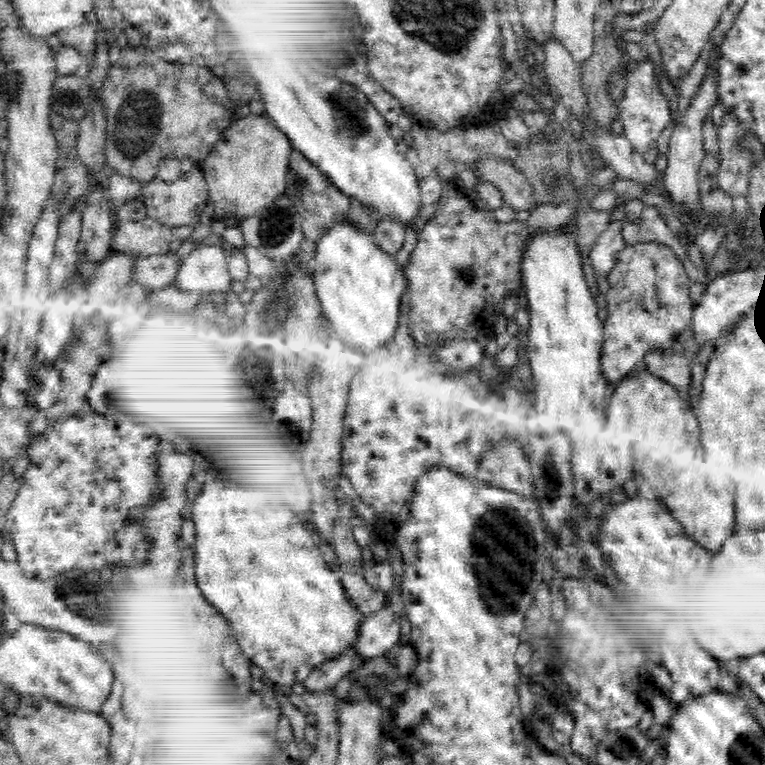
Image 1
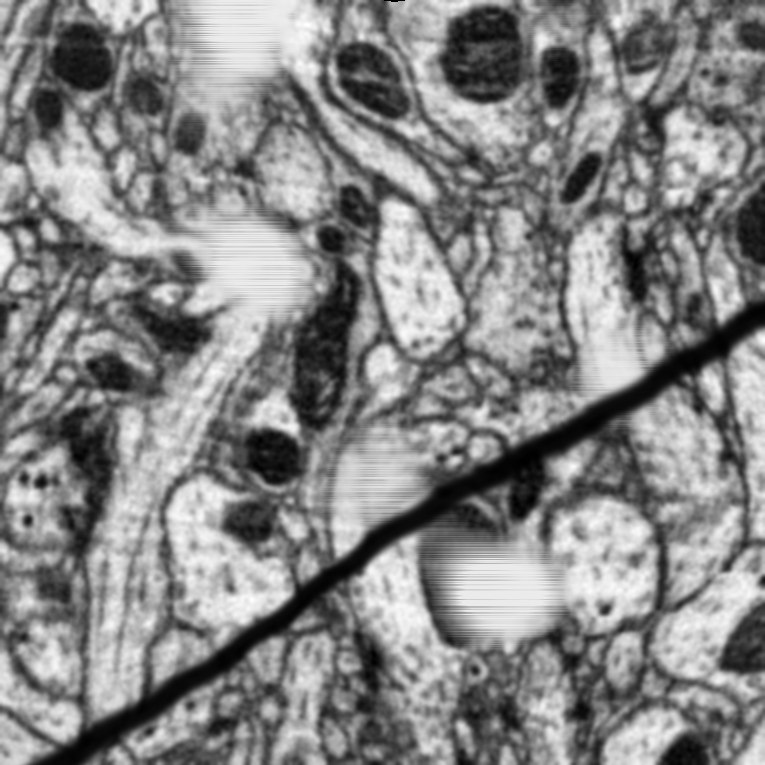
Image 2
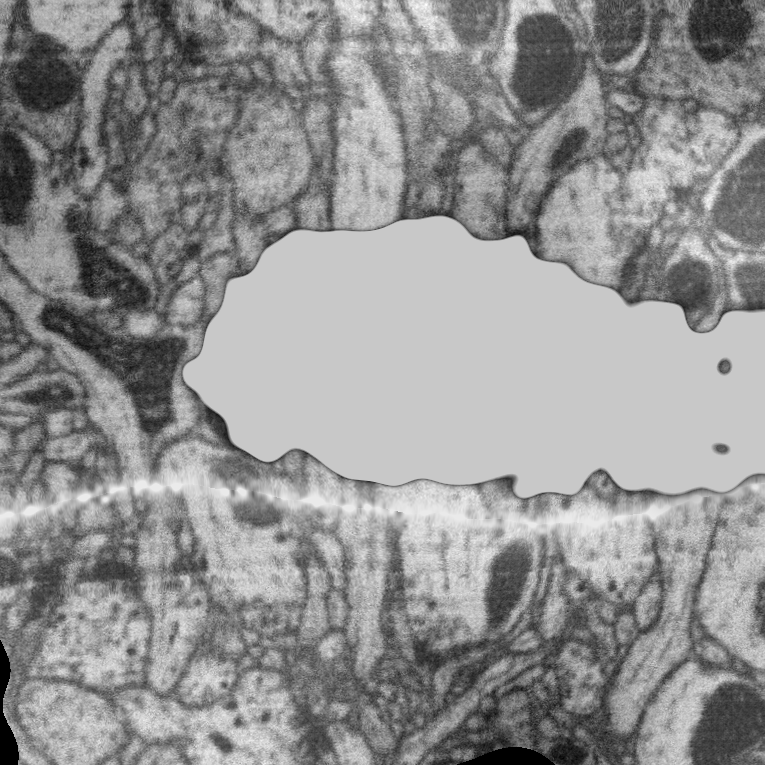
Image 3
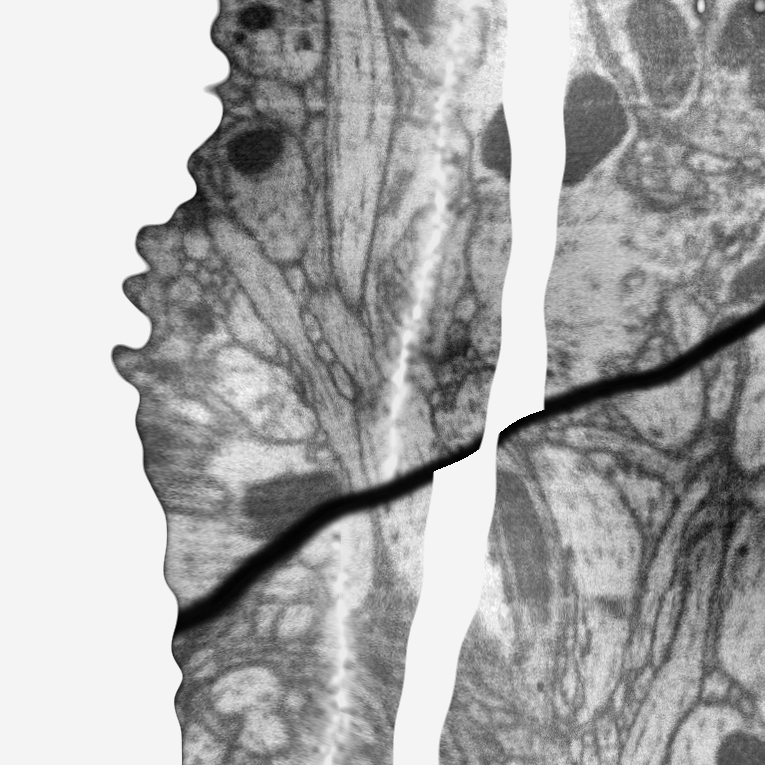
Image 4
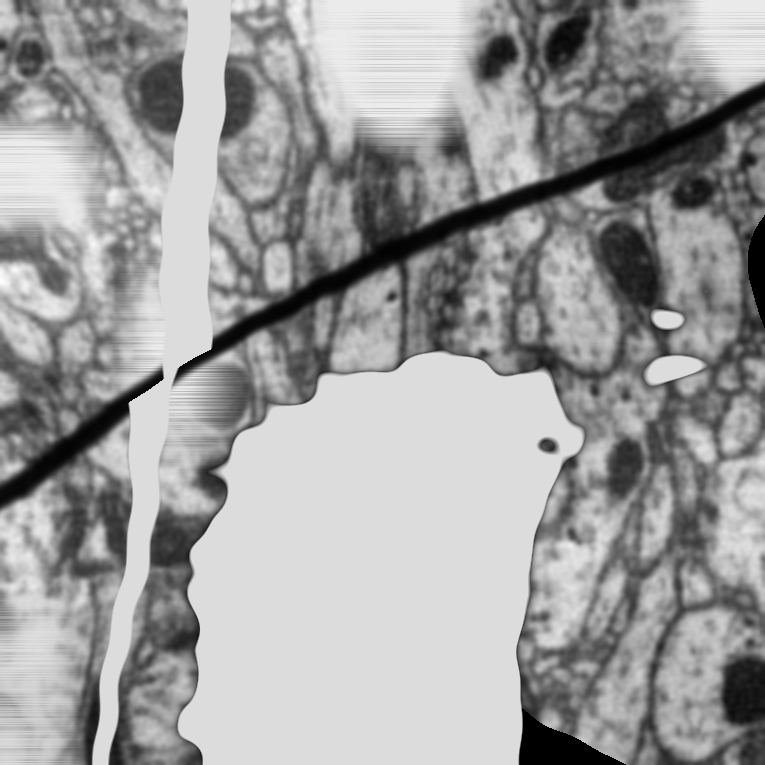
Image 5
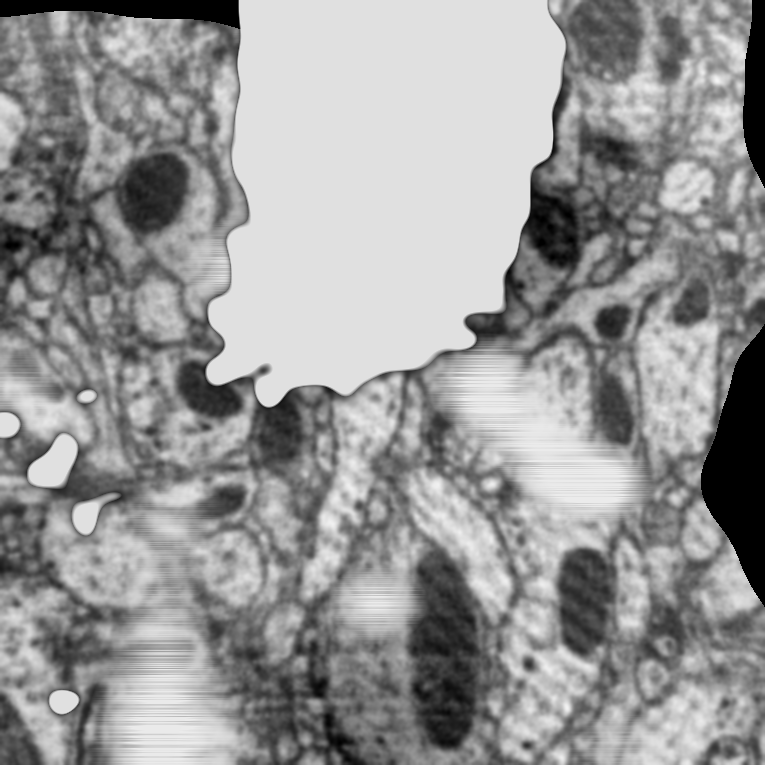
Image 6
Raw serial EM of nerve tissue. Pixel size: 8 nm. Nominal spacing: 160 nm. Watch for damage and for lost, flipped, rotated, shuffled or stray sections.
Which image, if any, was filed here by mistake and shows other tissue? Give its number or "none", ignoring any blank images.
none

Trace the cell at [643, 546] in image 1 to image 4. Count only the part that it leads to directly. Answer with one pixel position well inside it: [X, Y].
[599, 540]

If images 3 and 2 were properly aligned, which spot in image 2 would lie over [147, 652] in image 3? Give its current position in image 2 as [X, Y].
[104, 691]

